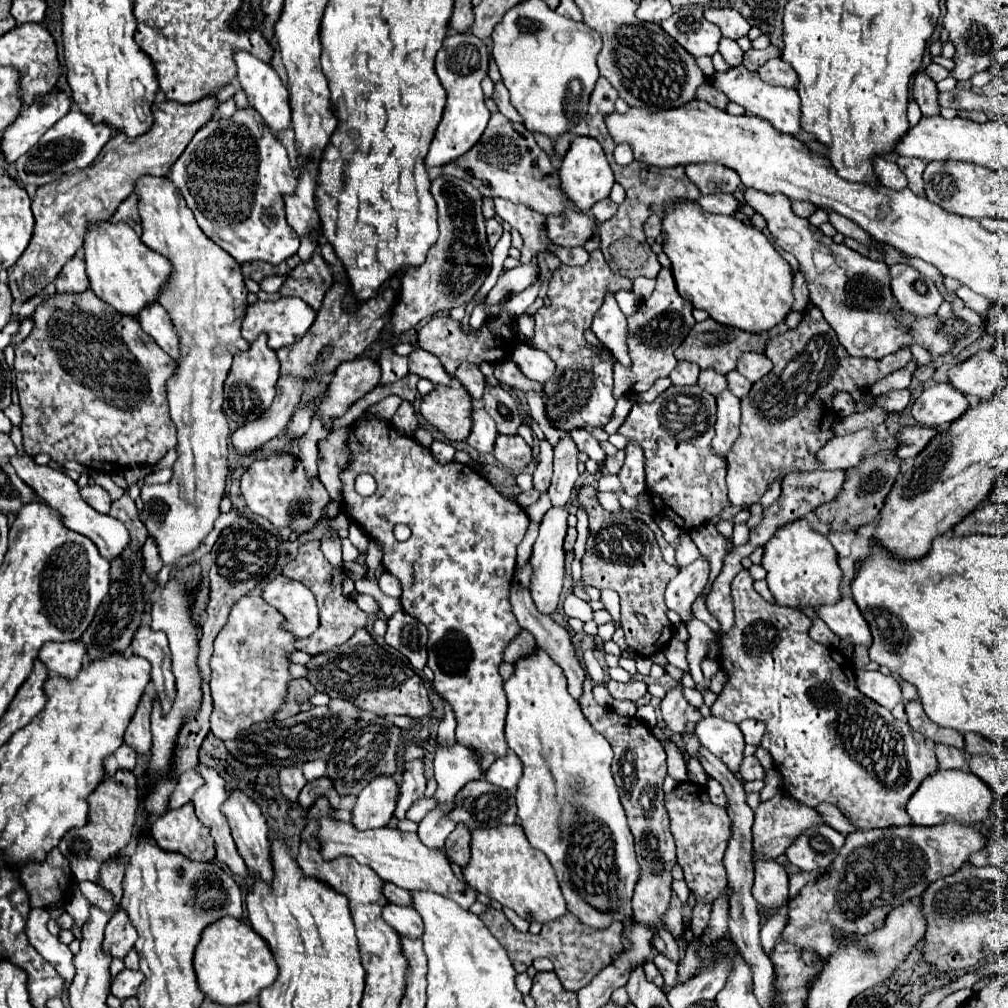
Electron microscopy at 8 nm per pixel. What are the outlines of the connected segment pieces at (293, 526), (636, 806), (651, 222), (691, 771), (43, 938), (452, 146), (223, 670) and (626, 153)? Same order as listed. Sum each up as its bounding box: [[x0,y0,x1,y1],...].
[[241,453,331,537],[579,677,675,923],[643,215,661,239],[687,757,707,785],[25,909,75,983],[425,33,489,167],[211,593,295,739],[615,143,633,165]]

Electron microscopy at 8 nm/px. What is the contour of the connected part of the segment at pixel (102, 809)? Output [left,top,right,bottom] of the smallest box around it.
[59,769,139,881]

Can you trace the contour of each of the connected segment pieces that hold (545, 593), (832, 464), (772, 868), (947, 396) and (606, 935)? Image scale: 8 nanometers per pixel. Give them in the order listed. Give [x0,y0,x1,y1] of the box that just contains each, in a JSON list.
[[529,507,567,615],[817,429,875,469],[753,859,789,909],[911,383,967,427],[479,907,623,991]]

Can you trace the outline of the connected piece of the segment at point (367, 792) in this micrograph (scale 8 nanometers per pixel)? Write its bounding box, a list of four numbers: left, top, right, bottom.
[351,777,397,831]

